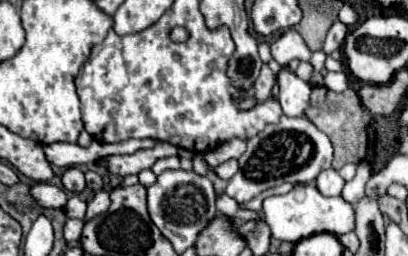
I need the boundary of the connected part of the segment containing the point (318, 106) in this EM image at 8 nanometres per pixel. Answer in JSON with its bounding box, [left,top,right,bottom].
[307,87,371,169]

